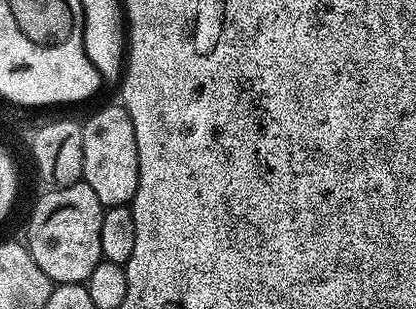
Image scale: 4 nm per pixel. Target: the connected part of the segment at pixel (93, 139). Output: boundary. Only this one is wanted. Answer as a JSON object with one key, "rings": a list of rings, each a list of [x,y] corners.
{"rings":[[[121,105],[106,106],[90,119],[81,123],[84,136],[84,164],[81,181],[96,192],[103,208],[130,206],[138,187],[138,157],[136,156],[136,132],[132,128],[130,114]]]}

